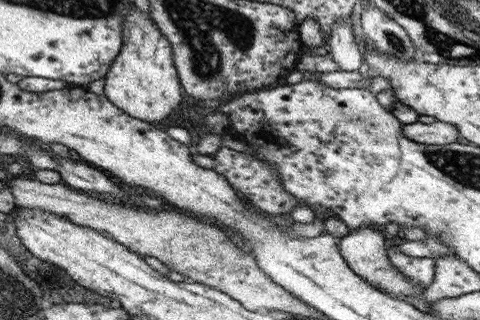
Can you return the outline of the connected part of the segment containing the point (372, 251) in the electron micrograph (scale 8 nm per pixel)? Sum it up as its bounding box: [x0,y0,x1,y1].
[339,226,426,299]

